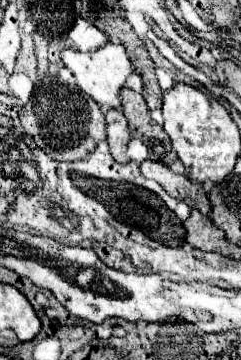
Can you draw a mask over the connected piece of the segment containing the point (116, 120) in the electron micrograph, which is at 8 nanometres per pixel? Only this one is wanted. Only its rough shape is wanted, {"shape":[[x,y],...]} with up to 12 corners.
{"shape":[[121,111],[107,113],[107,143],[117,163],[127,163],[131,139]]}

